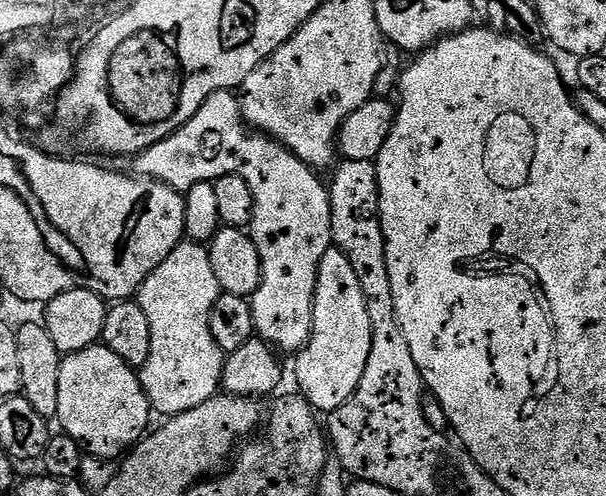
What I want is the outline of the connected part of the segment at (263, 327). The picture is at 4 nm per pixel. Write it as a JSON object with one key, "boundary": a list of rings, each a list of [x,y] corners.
{"boundary":[[[222,91],[211,95],[199,111],[179,131],[167,139],[155,143],[147,151],[132,158],[132,172],[138,177],[149,177],[152,181],[167,183],[178,193],[185,194],[195,183],[216,181],[223,175],[239,175],[247,179],[251,195],[255,199],[251,236],[261,260],[261,285],[253,292],[251,304],[255,315],[256,336],[268,341],[282,354],[296,355],[309,342],[313,330],[313,304],[315,283],[319,275],[319,259],[327,255],[333,245],[331,235],[331,203],[326,182],[320,181],[313,166],[303,163],[290,151],[274,141],[272,137],[249,128],[241,113],[241,102],[233,91]]]}

